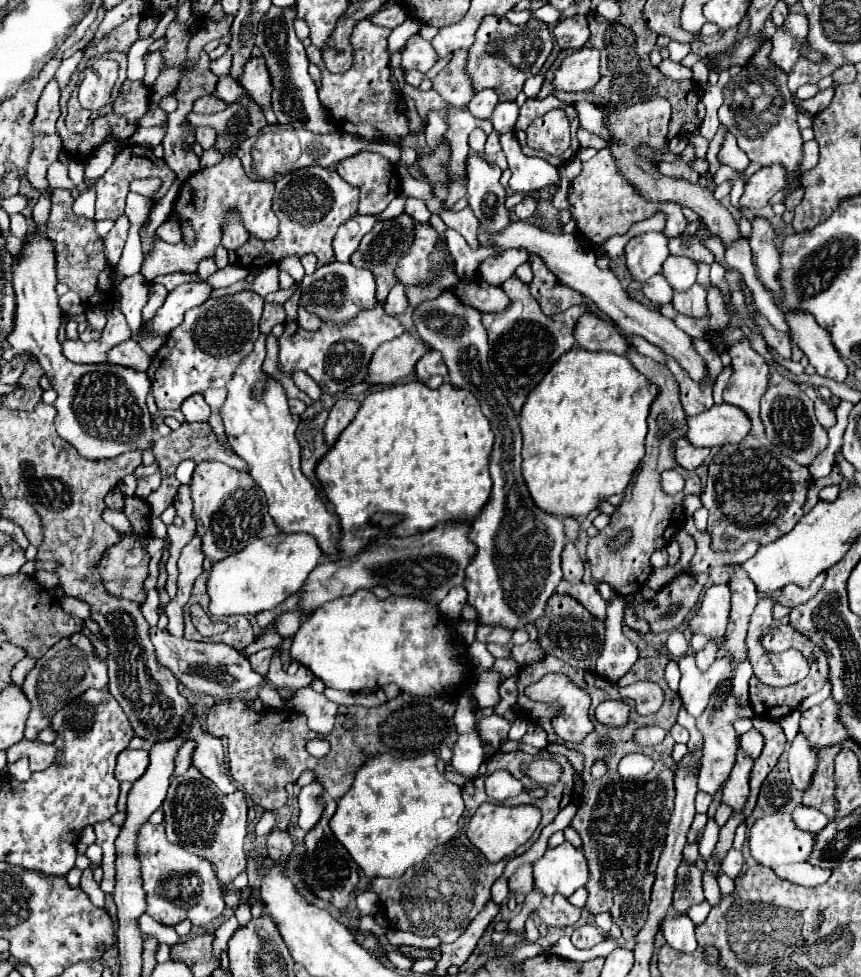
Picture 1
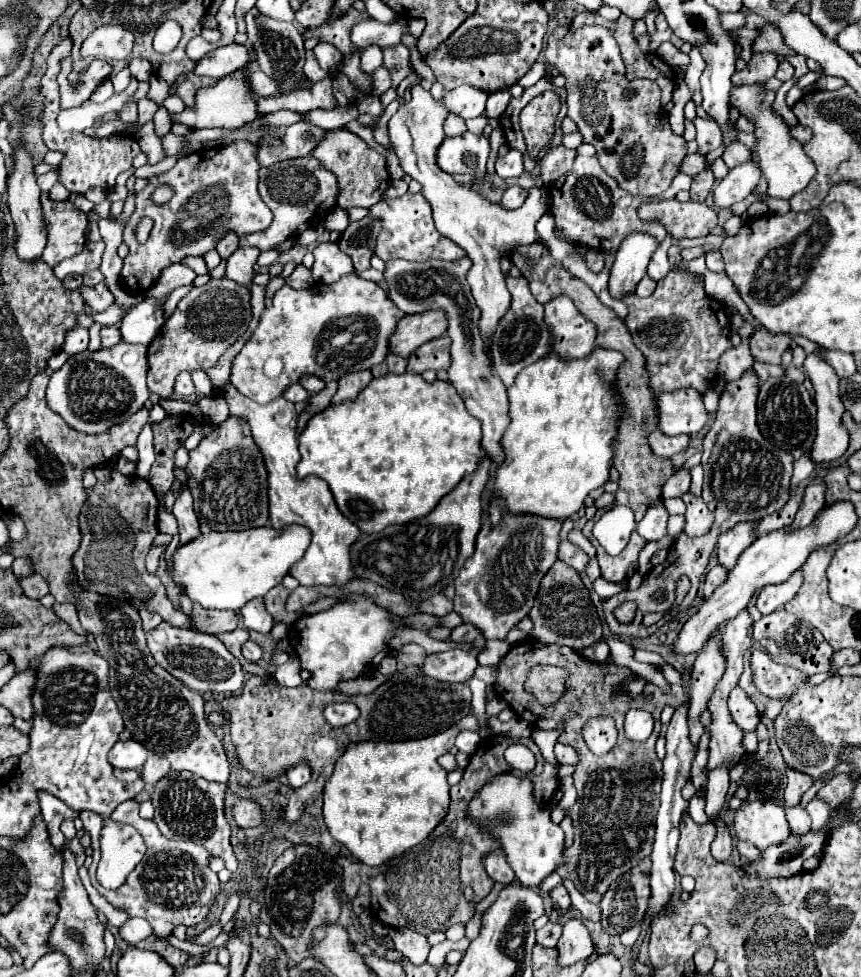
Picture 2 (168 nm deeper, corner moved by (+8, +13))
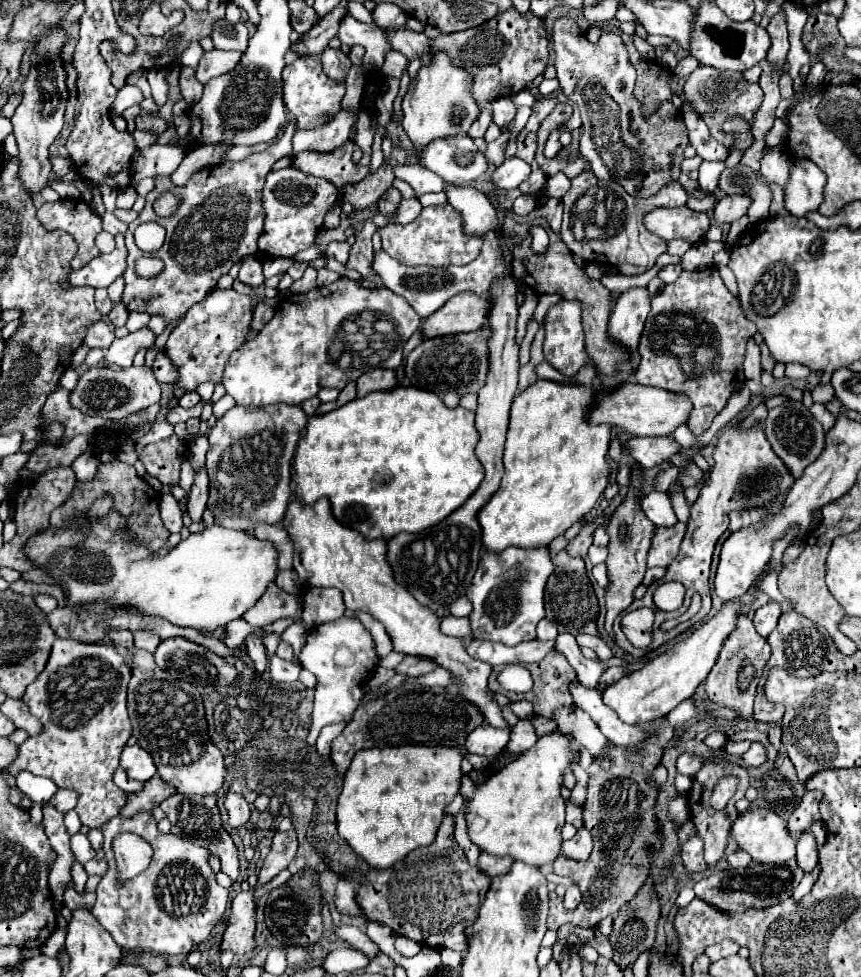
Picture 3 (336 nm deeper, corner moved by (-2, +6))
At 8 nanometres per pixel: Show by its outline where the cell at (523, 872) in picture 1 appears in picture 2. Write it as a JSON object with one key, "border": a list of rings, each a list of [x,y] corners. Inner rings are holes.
{"border":[[[495,850],[495,852],[489,852],[485,858],[483,858],[483,866],[485,866],[485,872],[495,880],[495,882],[501,882],[501,884],[511,884],[515,880],[515,872],[513,868],[507,864],[507,858],[501,850]]]}

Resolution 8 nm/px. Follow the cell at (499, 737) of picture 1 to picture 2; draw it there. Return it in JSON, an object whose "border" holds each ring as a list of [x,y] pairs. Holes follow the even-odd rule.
{"border":[[[473,714],[465,716],[449,730],[423,740],[405,740],[405,742],[367,740],[349,744],[345,748],[345,754],[337,760],[335,772],[327,780],[323,792],[323,816],[331,836],[337,842],[345,844],[349,852],[367,866],[381,866],[387,860],[397,858],[403,852],[411,850],[413,846],[421,844],[447,814],[449,808],[449,784],[445,778],[447,772],[439,766],[437,758],[453,748],[455,736],[461,730],[479,730],[479,722],[475,720]]]}

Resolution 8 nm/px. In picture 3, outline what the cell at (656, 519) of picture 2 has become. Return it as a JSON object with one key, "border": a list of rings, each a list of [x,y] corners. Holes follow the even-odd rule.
{"border":[[[659,491],[647,493],[647,495],[641,499],[641,505],[643,505],[645,515],[647,515],[657,527],[673,527],[673,525],[677,523],[677,515],[675,515],[675,511],[673,511],[673,505],[671,505],[667,493],[659,493]]]}

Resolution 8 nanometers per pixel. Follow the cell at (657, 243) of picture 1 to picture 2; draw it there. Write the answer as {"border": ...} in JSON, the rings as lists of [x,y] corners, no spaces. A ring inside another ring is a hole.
{"border":[[[635,232],[623,240],[619,250],[615,252],[615,262],[611,266],[609,278],[609,294],[615,300],[621,300],[629,294],[635,294],[639,280],[647,272],[647,264],[651,254],[657,248],[657,240],[651,240],[649,234]]]}

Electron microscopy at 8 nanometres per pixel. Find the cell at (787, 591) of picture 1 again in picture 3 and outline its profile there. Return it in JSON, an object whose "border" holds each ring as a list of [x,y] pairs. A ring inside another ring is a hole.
{"border":[[[771,601],[771,603],[765,603],[761,605],[757,611],[755,611],[755,617],[753,617],[753,623],[755,623],[755,629],[761,637],[767,637],[775,625],[777,625],[777,619],[781,617],[781,605]]]}

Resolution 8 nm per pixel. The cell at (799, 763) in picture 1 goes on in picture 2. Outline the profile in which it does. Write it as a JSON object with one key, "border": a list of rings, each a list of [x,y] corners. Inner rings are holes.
{"border":[[[787,770],[787,788],[785,788],[785,808],[797,806],[801,802],[801,796],[811,788],[813,778],[805,776],[797,770]]]}

